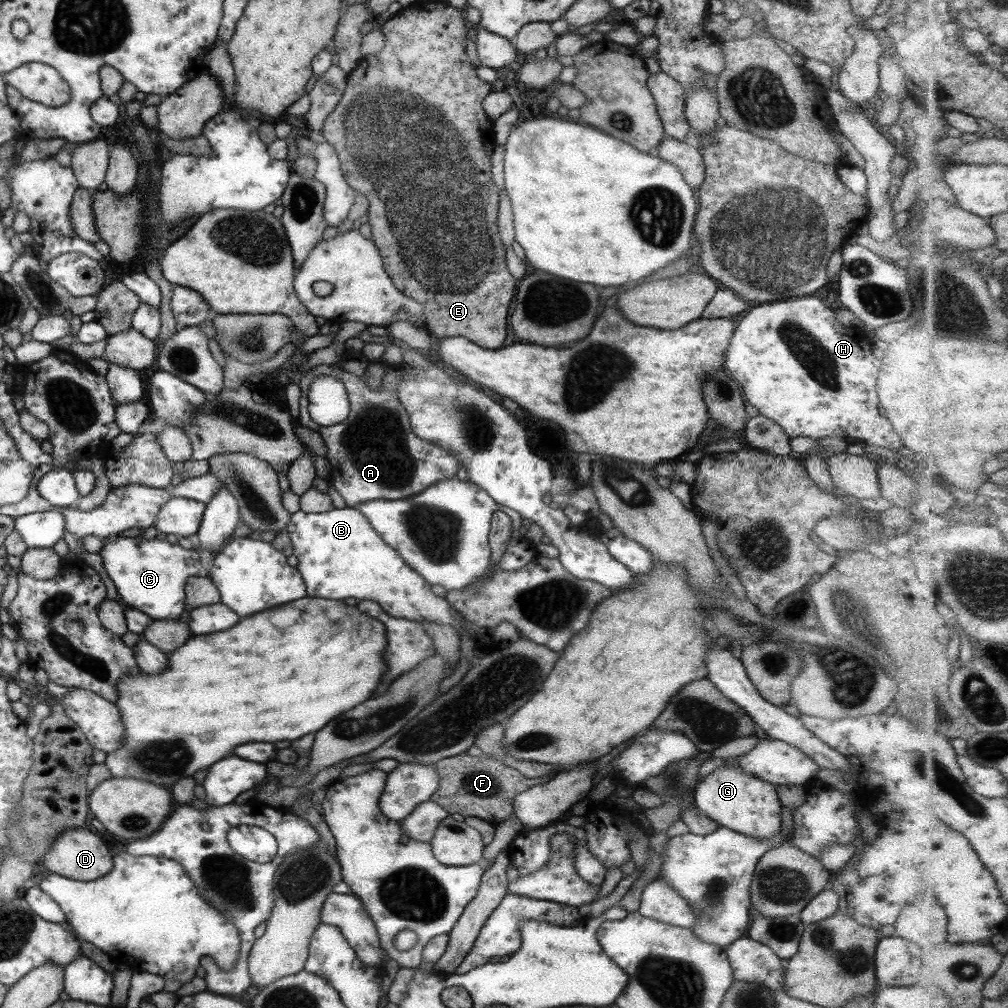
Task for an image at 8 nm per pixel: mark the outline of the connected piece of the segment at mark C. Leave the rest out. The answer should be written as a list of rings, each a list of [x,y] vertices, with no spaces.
[[[111,534],[103,538],[98,554],[103,568],[112,580],[117,596],[127,607],[147,614],[152,620],[179,620],[186,604],[184,590],[189,577],[206,577],[207,570],[201,566],[197,550],[185,549],[171,544],[169,539],[148,540],[137,537],[119,537]]]

